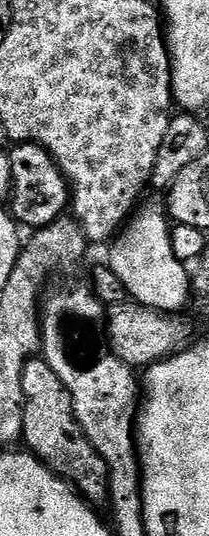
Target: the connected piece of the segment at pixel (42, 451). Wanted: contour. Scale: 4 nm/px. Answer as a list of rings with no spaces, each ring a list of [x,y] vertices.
[[[35,356],[26,363],[22,373],[22,436],[25,449],[40,459],[53,474],[70,483],[77,493],[91,504],[105,503],[110,496],[108,464],[92,448],[88,436],[80,428],[74,415],[72,396],[66,391],[64,380],[52,372],[49,361]]]

